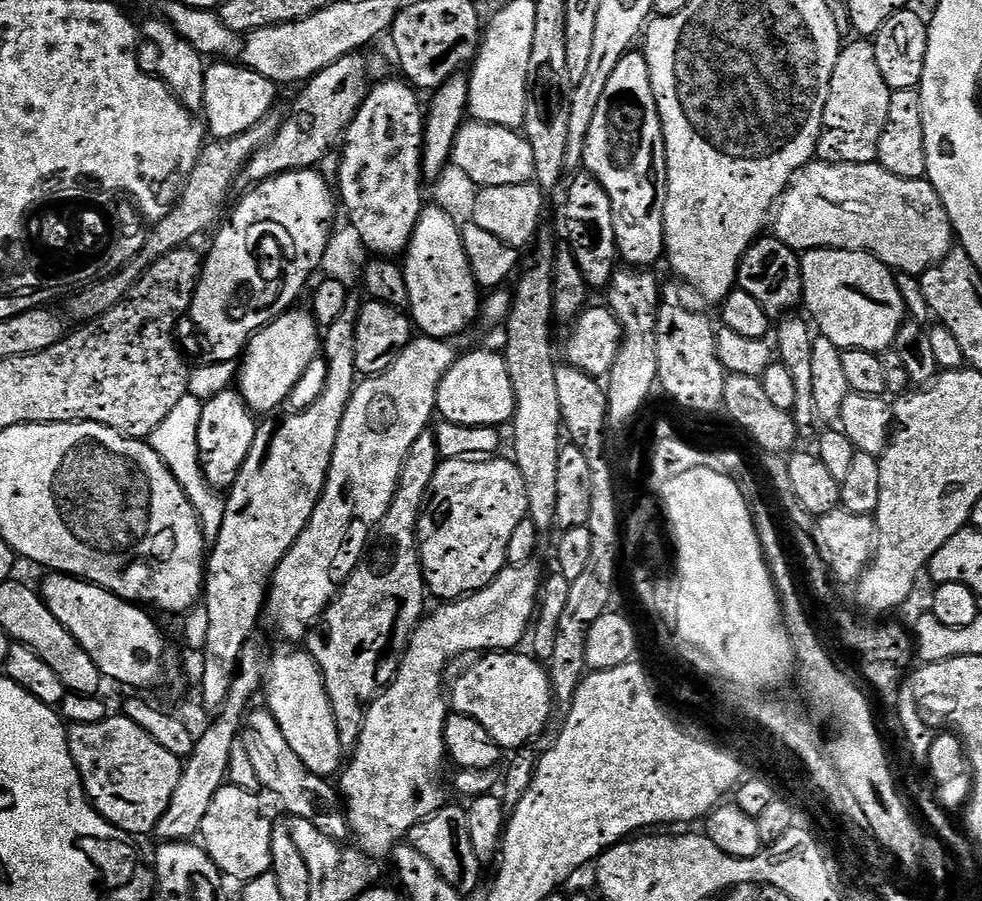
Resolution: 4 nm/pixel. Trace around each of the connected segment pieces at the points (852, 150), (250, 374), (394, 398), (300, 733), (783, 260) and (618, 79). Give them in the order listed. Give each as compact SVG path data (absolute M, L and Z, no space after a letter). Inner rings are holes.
M856 38L853 41L853 44L845 43L841 47L838 62L834 62L830 94L822 114L816 156L826 164L877 163L878 142L886 126L886 114L890 114L893 91L886 86L882 73L878 71L872 40Z
M311 311L282 313L248 342L239 361L238 391L253 413L272 414L276 407L295 390L322 352L322 332Z
M423 334L417 335L411 344L406 346L406 350L402 350L402 354L398 354L398 358L385 370L382 374L377 376L370 376L361 379L356 385L356 389L352 392L350 402L344 411L344 417L340 423L338 430L338 438L334 446L334 454L330 462L330 470L326 478L326 486L322 498L318 502L318 506L314 510L314 514L310 518L308 525L302 530L302 534L294 542L292 549L282 558L280 565L276 567L276 573L272 576L272 582L268 589L268 599L266 601L266 612L274 623L280 627L280 632L288 640L303 641L305 637L313 631L314 625L323 616L324 611L328 609L329 604L332 603L334 597L338 592L338 580L336 584L336 568L335 564L339 562L340 555L344 552L344 543L348 540L348 535L352 532L352 527L355 524L372 524L372 526L379 525L380 521L388 515L390 510L390 502L394 498L396 488L400 485L400 475L402 474L402 466L406 462L406 458L410 454L410 446L414 446L414 442L418 442L418 438L424 432L429 431L430 425L434 420L434 413L436 412L436 395L438 394L438 382L442 382L442 374L446 374L446 370L450 370L450 366L456 361L458 352L457 349L452 349L453 345L446 340L435 340L433 336L425 336Z
M307 650L280 652L273 658L272 664L270 660L267 665L266 676L266 708L274 714L278 726L282 726L282 735L286 742L290 742L290 750L294 750L294 754L298 754L298 758L302 758L302 762L314 774L325 778L335 777L345 763L346 750L334 722L334 710L326 694L324 679L312 653Z
M764 234L742 254L736 271L739 291L750 294L770 318L783 318L801 307L804 299L804 275L800 269L801 257L775 235Z
M629 50L614 66L614 74L610 74L610 82L606 82L606 90L602 90L602 98L598 102L598 110L594 113L594 122L590 122L590 130L586 134L583 167L606 190L610 198L610 210L614 214L614 238L619 259L625 265L641 270L651 269L665 259L664 251L664 211L666 210L666 186L668 171L666 170L666 150L662 122L658 114L658 106L654 102L654 90L650 86L650 70L646 66L643 51Z

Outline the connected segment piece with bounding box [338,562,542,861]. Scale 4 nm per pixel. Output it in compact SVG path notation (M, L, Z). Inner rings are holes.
M536 562L506 566L482 590L472 592L468 596L461 596L458 600L441 603L439 605L440 609L438 609L437 612L429 611L424 619L421 620L420 625L416 627L416 631L411 633L409 640L412 641L409 642L408 649L404 652L404 661L402 659L399 661L398 669L394 674L392 683L387 685L386 690L381 691L376 699L367 707L364 714L362 734L356 743L354 751L351 753L350 759L347 761L346 767L343 769L342 775L339 777L339 780L341 780L340 784L338 783L338 788L342 793L342 804L346 809L351 835L354 837L354 840L356 836L357 846L360 847L370 859L387 861L392 853L396 851L396 845L407 837L410 829L414 826L418 826L426 818L430 818L439 808L445 807L444 760L446 764L446 749L444 747L444 727L450 715L450 704L446 699L446 680L444 684L444 671L447 670L448 663L450 663L455 656L464 656L467 652L487 654L489 652L507 652L509 650L519 649L521 647L519 644L523 642L524 635L526 635L527 632L529 635L530 629L533 627L534 617L538 612L538 601L541 589L542 576L540 578L540 568L536 565Z

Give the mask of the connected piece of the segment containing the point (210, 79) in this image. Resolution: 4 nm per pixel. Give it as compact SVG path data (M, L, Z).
M228 62L209 63L204 70L206 98L204 99L202 120L207 131L218 140L234 138L238 134L250 130L277 107L278 86L273 80L262 78L262 74L245 68L239 63L236 63L237 65L224 63Z

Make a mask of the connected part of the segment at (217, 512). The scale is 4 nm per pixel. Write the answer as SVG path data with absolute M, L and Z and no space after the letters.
M186 395L170 414L147 437L146 443L166 462L170 474L178 478L178 486L190 498L190 506L194 506L196 516L204 531L205 541L214 542L218 538L218 530L222 530L222 518L226 518L226 506L228 501L223 491L211 488L206 482L204 471L200 465L200 451L198 450L198 424L202 422L203 403L196 397Z

